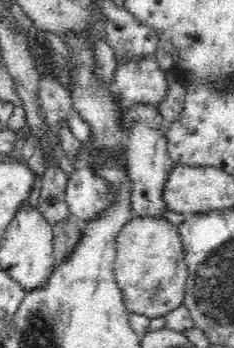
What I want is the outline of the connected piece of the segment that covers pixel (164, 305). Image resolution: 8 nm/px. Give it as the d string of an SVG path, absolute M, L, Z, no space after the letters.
M133 216L120 230L116 247L114 274L128 313L144 314L150 319L159 318L184 304L188 265L177 225L164 217Z

